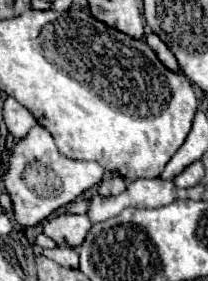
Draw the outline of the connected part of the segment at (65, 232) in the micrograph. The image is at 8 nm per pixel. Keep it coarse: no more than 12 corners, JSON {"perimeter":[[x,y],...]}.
{"perimeter":[[61,214],[43,222],[57,246],[83,244],[91,222],[85,214]]}

